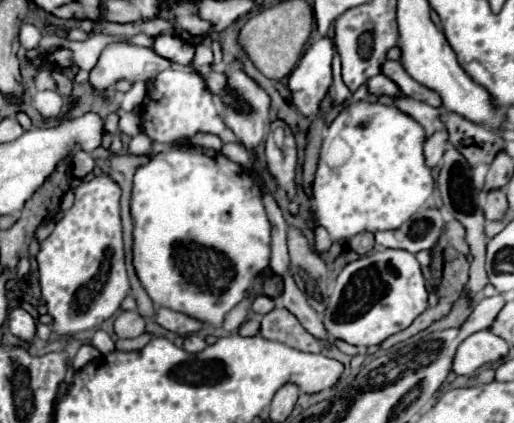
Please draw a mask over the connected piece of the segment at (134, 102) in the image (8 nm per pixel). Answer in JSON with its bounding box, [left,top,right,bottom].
[122,81,146,111]

